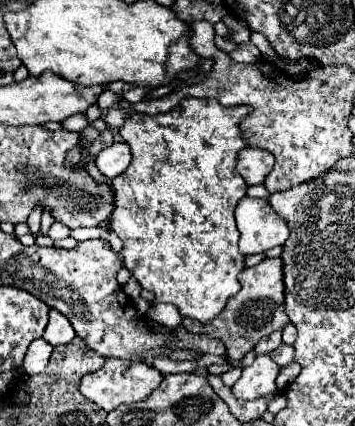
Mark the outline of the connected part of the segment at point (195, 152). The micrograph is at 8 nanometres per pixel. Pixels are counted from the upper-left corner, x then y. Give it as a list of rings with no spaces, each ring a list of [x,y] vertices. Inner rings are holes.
[[[186,97],[178,103],[178,107],[174,107],[168,113],[162,115],[142,115],[142,113],[134,113],[130,109],[128,101],[118,101],[118,107],[130,115],[130,119],[124,121],[124,125],[120,127],[120,137],[130,145],[132,151],[132,163],[130,167],[112,179],[112,187],[114,187],[114,213],[112,213],[112,231],[122,239],[124,249],[122,249],[122,261],[126,265],[126,269],[138,279],[138,283],[152,291],[156,295],[156,303],[174,303],[180,309],[182,317],[192,317],[200,323],[208,323],[212,321],[226,305],[226,301],[236,295],[240,291],[240,283],[238,283],[238,273],[244,269],[244,257],[238,251],[238,229],[234,223],[234,207],[238,205],[238,201],[246,195],[246,181],[240,177],[240,173],[236,171],[236,155],[242,147],[246,147],[248,143],[242,139],[242,131],[240,131],[240,123],[242,119],[250,113],[250,107],[246,105],[234,105],[234,107],[222,107],[216,105],[214,99],[196,99],[196,97]]]

